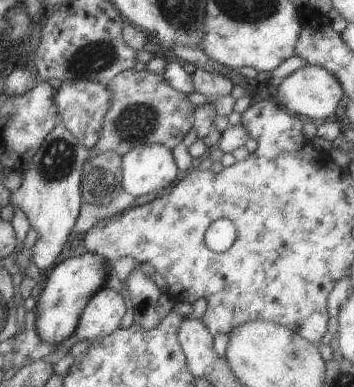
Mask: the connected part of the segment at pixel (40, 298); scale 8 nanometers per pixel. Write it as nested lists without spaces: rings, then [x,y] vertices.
[[[90,252],[81,256],[73,256],[58,263],[45,279],[41,293],[35,296],[36,335],[53,346],[60,345],[62,340],[73,335],[81,311],[84,309],[89,297],[104,286],[106,281],[106,267],[110,263]]]

